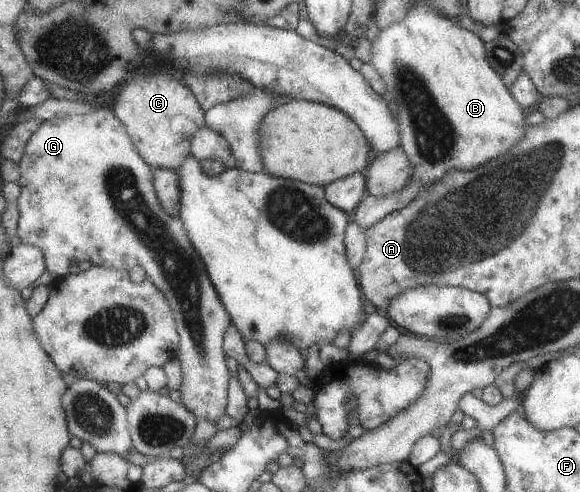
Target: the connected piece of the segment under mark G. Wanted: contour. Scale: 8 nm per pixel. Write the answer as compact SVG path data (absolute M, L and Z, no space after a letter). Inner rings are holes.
M100 109L83 115L61 116L51 119L45 119L40 126L30 135L25 142L22 156L19 158L18 168L20 177L18 178L19 194L16 199L18 218L16 222L16 238L25 245L35 246L41 250L45 270L50 271L56 279L67 274L71 263L86 260L91 265L99 267L108 267L119 271L129 271L132 266L142 266L145 272L145 278L148 278L152 284L162 293L166 299L167 306L171 310L175 320L175 329L178 335L176 357L180 364L182 373L182 383L178 392L180 393L180 402L182 406L189 410L196 418L204 418L204 422L215 422L225 414L225 404L227 402L227 384L228 374L226 364L224 363L224 353L222 352L221 342L225 328L230 325L229 316L226 314L222 303L219 301L210 279L205 273L205 268L199 259L199 256L191 247L187 236L184 236L182 230L183 224L178 217L166 214L159 205L153 189L153 176L150 167L136 154L134 145L123 129L122 123L108 110Z

